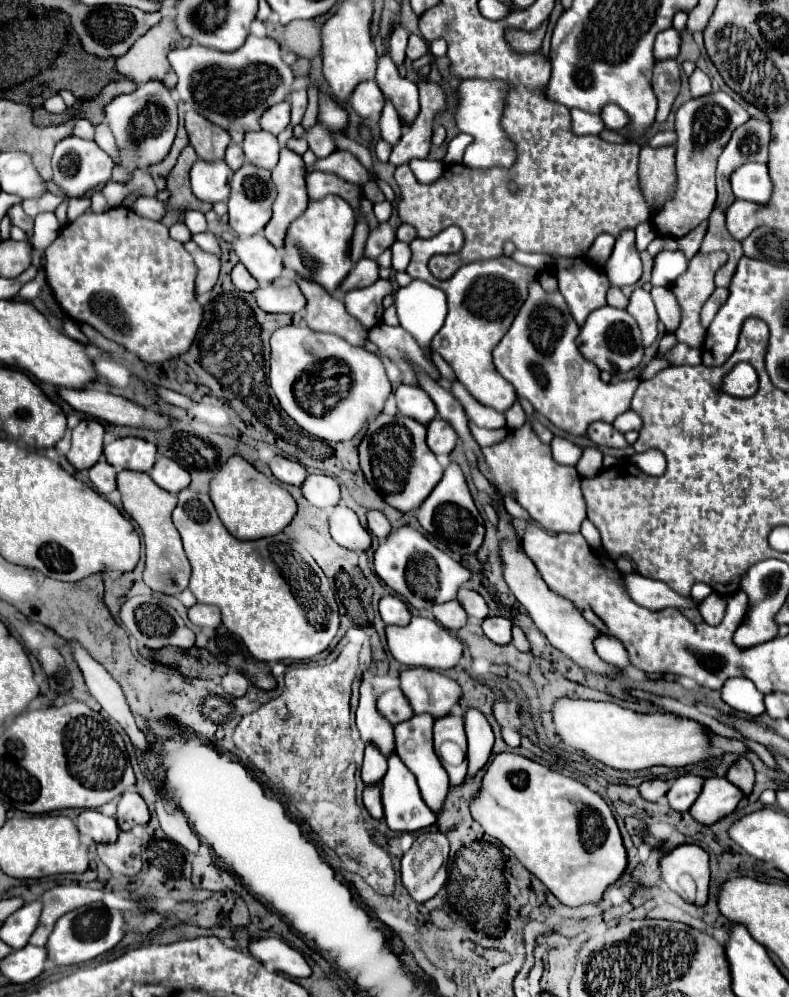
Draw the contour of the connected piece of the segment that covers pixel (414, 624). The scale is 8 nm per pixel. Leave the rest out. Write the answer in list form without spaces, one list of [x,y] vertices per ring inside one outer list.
[[[412,618],[408,626],[386,626],[386,642],[390,654],[404,666],[422,666],[432,670],[448,670],[458,664],[462,658],[462,642],[444,630],[438,622],[428,618]]]

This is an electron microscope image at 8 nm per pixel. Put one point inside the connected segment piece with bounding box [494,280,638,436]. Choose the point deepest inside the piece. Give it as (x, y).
(538, 355)

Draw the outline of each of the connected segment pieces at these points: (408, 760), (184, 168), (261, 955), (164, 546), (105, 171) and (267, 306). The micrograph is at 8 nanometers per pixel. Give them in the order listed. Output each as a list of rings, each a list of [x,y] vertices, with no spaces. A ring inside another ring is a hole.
[[[418,714],[418,716],[412,716],[408,722],[400,722],[400,726],[394,726],[394,738],[396,738],[394,752],[408,766],[408,770],[416,776],[418,788],[420,788],[420,794],[422,794],[422,800],[426,802],[426,806],[434,814],[438,814],[444,806],[450,784],[448,784],[448,774],[442,768],[442,764],[432,748],[432,724],[434,724],[434,718],[430,714]]]
[[[186,146],[182,154],[178,156],[176,166],[172,168],[170,176],[166,178],[166,188],[170,190],[170,206],[184,206],[186,210],[198,210],[208,212],[212,210],[212,204],[198,200],[190,190],[190,168],[196,162],[196,152],[192,146]]]
[[[282,938],[252,940],[248,948],[250,948],[250,954],[256,960],[260,960],[270,972],[282,972],[290,978],[312,976],[312,968],[304,960],[304,956],[292,946],[288,946]]]
[[[118,472],[118,490],[122,494],[124,510],[138,522],[144,544],[146,544],[146,566],[144,566],[144,584],[154,592],[178,596],[188,586],[190,578],[190,564],[182,550],[182,540],[178,530],[172,524],[172,510],[176,508],[176,496],[162,490],[152,482],[146,472]]]
[[[68,136],[68,138],[60,140],[54,148],[54,156],[52,156],[54,178],[52,178],[52,182],[66,194],[66,198],[82,198],[92,188],[96,190],[96,188],[104,186],[110,180],[112,168],[114,168],[112,158],[96,142]]]
[[[280,276],[266,286],[258,286],[252,294],[264,312],[294,314],[304,308],[304,296],[296,280],[290,276]]]

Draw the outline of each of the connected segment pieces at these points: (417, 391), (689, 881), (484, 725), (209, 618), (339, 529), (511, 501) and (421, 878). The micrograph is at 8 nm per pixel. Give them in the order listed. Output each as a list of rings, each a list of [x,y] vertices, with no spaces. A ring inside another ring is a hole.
[[[402,384],[396,392],[396,406],[398,412],[414,418],[420,424],[428,424],[434,420],[436,416],[436,406],[434,402],[430,402],[428,394],[424,394],[424,390],[420,386],[410,386],[410,384]]]
[[[682,844],[670,850],[662,860],[662,878],[670,890],[686,902],[704,906],[708,900],[710,866],[708,852],[696,844]]]
[[[470,708],[464,716],[466,722],[466,738],[468,738],[468,774],[466,780],[472,780],[480,768],[490,758],[492,744],[494,744],[494,734],[480,710]]]
[[[194,604],[188,608],[188,620],[202,630],[214,630],[220,626],[220,610],[216,606]]]
[[[344,504],[334,506],[334,510],[328,518],[328,524],[330,524],[330,536],[340,546],[356,550],[356,552],[370,548],[372,536],[368,534],[368,530],[364,530],[360,526],[358,516],[348,506],[344,506]]]
[[[510,492],[510,494],[504,494],[504,508],[506,508],[506,512],[512,516],[512,518],[524,518],[524,520],[530,520],[530,516],[528,516],[528,512],[516,502],[516,498],[512,498],[514,494]]]
[[[422,832],[402,858],[402,886],[416,902],[438,894],[448,874],[448,840],[438,832]]]

